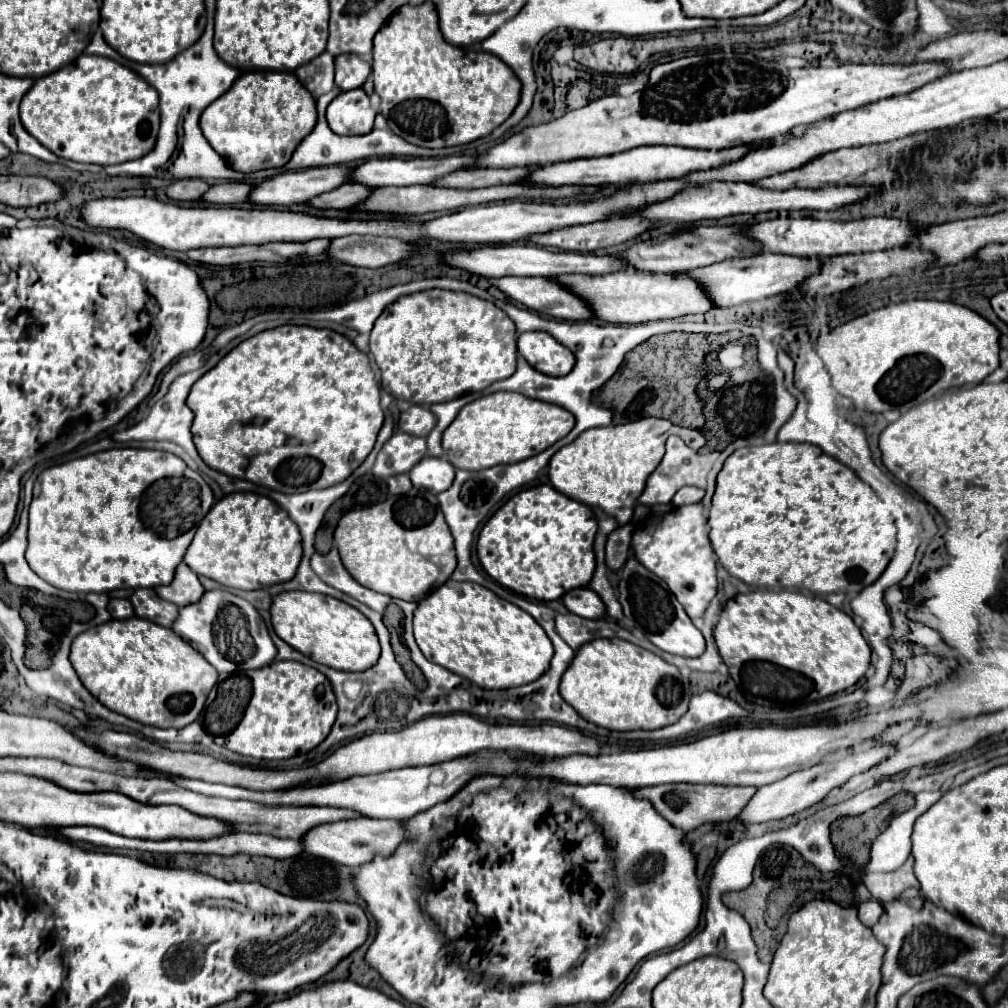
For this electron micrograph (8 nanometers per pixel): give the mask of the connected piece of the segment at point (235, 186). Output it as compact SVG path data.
M238 181L212 183L212 191L204 201L218 205L246 205L252 191L254 187L248 183L238 183Z

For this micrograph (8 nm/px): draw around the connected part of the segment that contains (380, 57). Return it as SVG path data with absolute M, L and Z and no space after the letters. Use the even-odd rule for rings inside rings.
M426 1L418 7L404 5L373 39L374 91L380 95L380 111L388 121L388 127L412 145L440 149L452 145L472 143L480 137L490 135L500 123L504 123L520 99L520 81L512 69L502 63L496 55L466 53L464 49L448 45L438 27L436 5Z

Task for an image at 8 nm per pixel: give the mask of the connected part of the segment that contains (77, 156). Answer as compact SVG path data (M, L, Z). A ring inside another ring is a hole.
M82 53L76 61L58 69L56 73L36 79L32 89L22 97L20 119L24 127L30 131L30 135L34 135L46 149L50 149L58 157L72 159L78 163L118 165L124 161L138 159L154 147L160 127L158 93L132 69L108 57Z

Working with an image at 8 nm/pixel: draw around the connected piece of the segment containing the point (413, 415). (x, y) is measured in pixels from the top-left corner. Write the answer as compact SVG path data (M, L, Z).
M410 405L406 411L400 413L400 421L398 421L400 431L418 437L426 437L434 429L434 425L436 425L436 417L424 405Z

